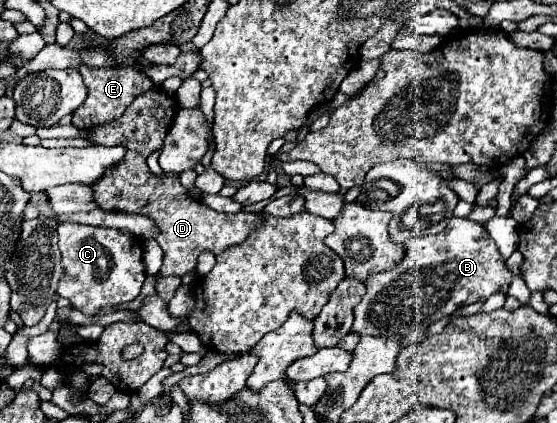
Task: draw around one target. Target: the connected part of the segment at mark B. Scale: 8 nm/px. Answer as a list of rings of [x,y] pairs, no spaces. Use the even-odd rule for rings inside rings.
[[[453,216],[443,232],[433,236],[415,236],[405,242],[405,248],[405,258],[393,270],[371,274],[367,278],[367,294],[355,308],[355,322],[351,332],[357,332],[361,336],[407,336],[411,332],[423,332],[435,320],[455,312],[455,308],[487,298],[499,288],[507,288],[511,282],[511,272],[505,266],[499,266],[499,252],[489,232],[465,218]]]

